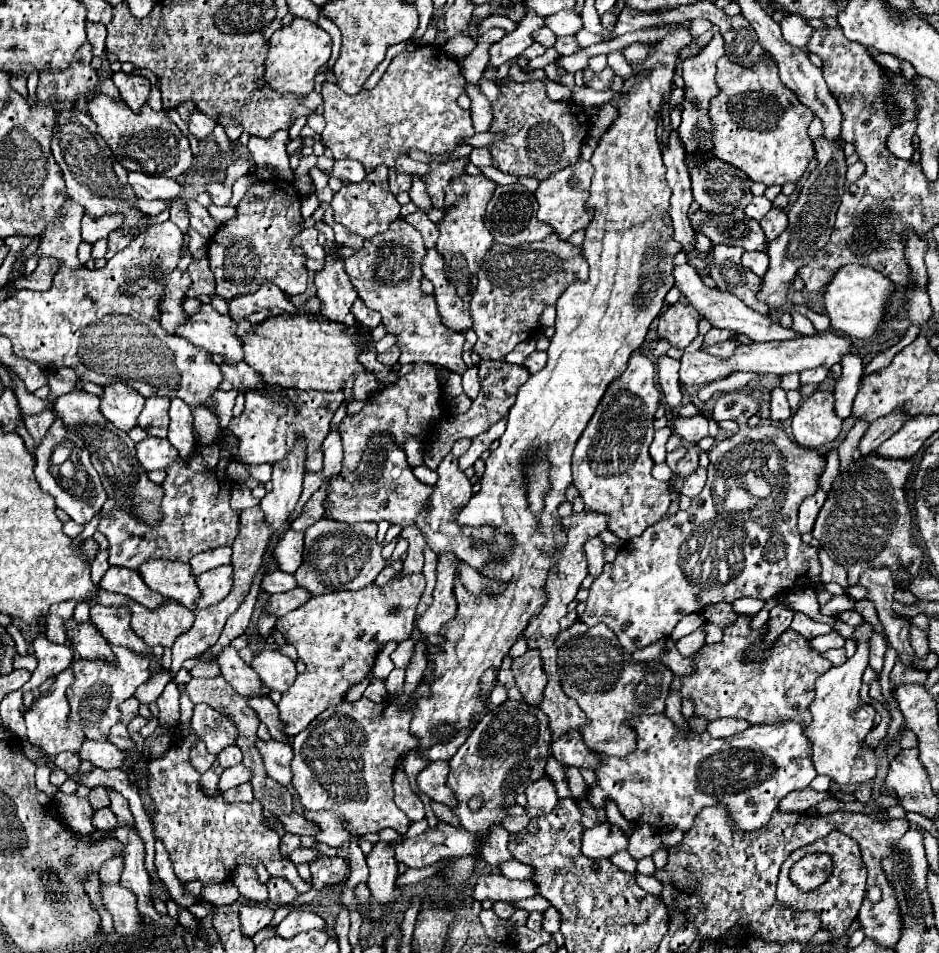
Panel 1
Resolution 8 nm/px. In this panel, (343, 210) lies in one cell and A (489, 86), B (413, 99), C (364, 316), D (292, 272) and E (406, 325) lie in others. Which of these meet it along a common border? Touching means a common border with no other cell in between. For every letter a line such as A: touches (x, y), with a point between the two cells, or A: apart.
A: apart
B: touches (388, 176)
C: apart
D: apart
E: touches (382, 232)

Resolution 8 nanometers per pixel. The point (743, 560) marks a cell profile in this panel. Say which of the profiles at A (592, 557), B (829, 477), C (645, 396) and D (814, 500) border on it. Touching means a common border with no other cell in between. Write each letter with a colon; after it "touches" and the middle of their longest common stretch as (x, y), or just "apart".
A: touches (601, 571)
B: touches (823, 470)
C: touches (644, 530)
D: touches (801, 503)

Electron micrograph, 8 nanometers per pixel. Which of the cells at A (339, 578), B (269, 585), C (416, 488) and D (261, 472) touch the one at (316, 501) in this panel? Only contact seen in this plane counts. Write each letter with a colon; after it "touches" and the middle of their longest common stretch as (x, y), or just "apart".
A: touches (313, 523)
B: apart
C: touches (325, 496)
D: apart

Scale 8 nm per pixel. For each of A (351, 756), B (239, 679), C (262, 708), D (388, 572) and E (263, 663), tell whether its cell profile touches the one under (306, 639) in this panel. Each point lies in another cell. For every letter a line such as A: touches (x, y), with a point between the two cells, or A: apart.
A: touches (316, 717)
B: apart
C: touches (280, 720)
D: touches (383, 584)
E: touches (291, 685)

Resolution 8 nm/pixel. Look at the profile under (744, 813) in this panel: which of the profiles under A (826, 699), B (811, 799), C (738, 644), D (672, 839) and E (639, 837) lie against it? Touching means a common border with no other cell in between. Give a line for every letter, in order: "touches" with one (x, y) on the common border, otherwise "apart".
A: touches (810, 749)
B: touches (791, 792)
C: touches (778, 722)
D: touches (677, 828)
E: touches (648, 825)

